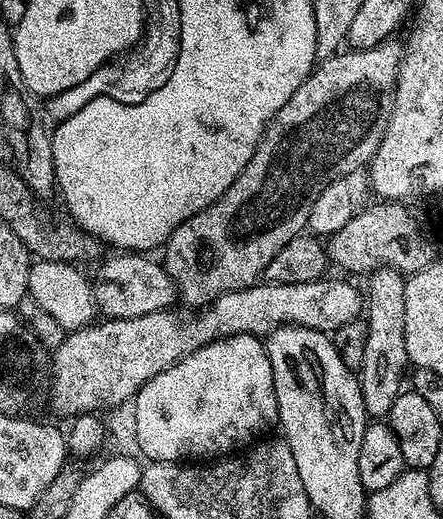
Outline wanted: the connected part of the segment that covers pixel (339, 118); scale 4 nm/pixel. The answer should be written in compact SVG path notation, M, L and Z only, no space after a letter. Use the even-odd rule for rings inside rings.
M392 38L386 40L385 43L379 43L373 48L343 50L332 56L330 60L322 61L315 71L311 73L311 76L305 78L305 82L301 86L297 86L297 94L293 94L293 98L289 98L289 102L285 102L285 106L281 106L281 110L277 110L277 114L269 122L269 126L257 146L253 158L249 158L245 170L241 170L241 174L233 182L233 186L229 186L229 190L225 190L225 194L221 194L221 198L217 198L217 202L213 202L205 210L193 214L193 218L189 218L184 224L177 226L177 230L173 230L173 234L167 239L165 251L162 253L164 256L161 256L161 263L167 269L167 273L171 275L178 299L180 301L184 300L187 303L184 305L188 309L198 310L204 308L205 305L212 304L221 294L229 294L242 288L250 288L252 284L262 277L263 272L269 266L269 262L273 262L273 258L277 253L294 236L300 235L306 229L309 210L313 206L313 202L317 202L317 194L321 194L321 190L325 190L325 186L329 186L329 182L340 179L344 174L347 174L350 168L359 168L362 164L364 167L365 156L363 160L363 156L359 152L365 151L367 144L375 146L383 139L391 112L395 108L395 91L397 90L397 78L399 77L399 64L403 61L404 50L404 45L400 41L398 44L397 41L398 39Z

